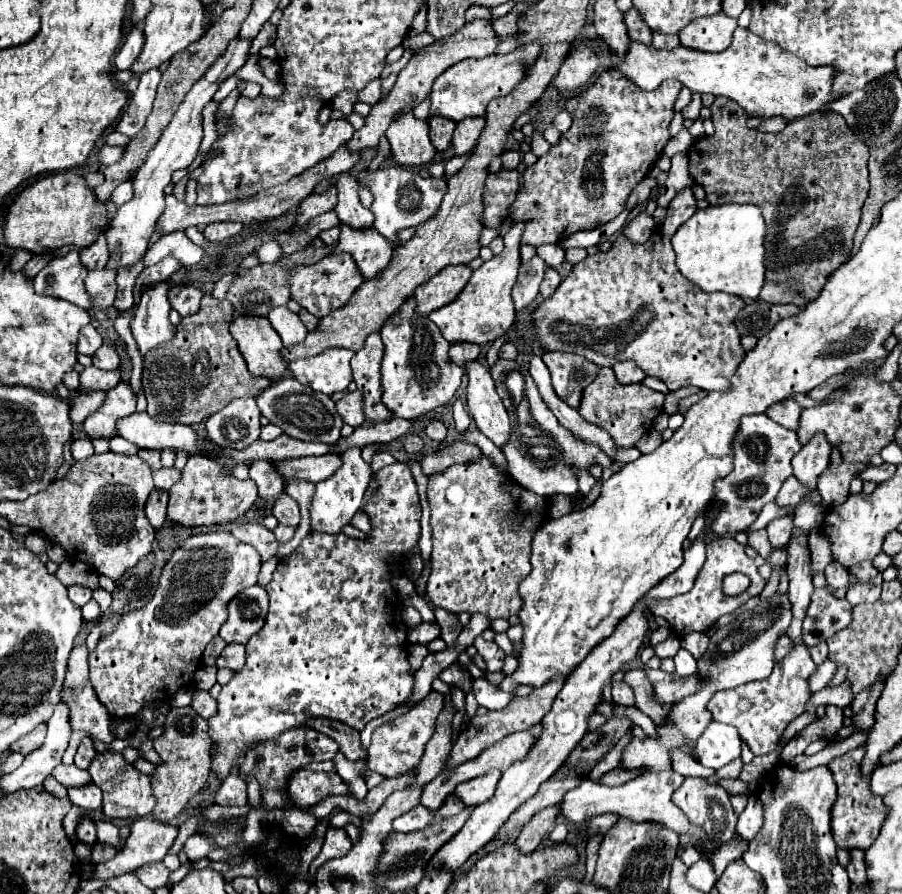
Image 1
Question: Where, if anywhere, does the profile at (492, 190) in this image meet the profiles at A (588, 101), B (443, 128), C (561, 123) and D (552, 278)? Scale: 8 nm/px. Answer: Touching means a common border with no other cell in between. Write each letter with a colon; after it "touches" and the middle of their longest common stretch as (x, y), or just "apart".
A: touches (515, 196)
B: apart
C: apart
D: apart

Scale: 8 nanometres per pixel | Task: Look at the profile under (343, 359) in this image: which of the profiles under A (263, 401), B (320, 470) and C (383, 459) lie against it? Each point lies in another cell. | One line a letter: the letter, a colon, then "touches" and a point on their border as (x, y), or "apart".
A: touches (308, 386)
B: apart
C: apart

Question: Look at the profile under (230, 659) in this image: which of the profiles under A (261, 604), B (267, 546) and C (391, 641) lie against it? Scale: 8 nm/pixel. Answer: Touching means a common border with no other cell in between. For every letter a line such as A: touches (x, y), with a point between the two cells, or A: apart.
A: touches (236, 643)
B: apart
C: touches (245, 660)

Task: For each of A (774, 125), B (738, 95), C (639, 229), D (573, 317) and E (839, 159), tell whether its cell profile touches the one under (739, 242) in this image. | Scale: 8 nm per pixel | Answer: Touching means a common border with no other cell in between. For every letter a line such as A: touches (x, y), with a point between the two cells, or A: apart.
A: apart
B: apart
C: apart
D: touches (688, 277)
E: touches (765, 234)

